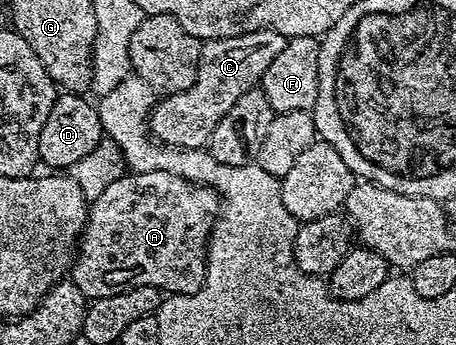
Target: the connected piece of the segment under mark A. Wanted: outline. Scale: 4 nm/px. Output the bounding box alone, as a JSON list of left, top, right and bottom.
[71,171,219,299]

